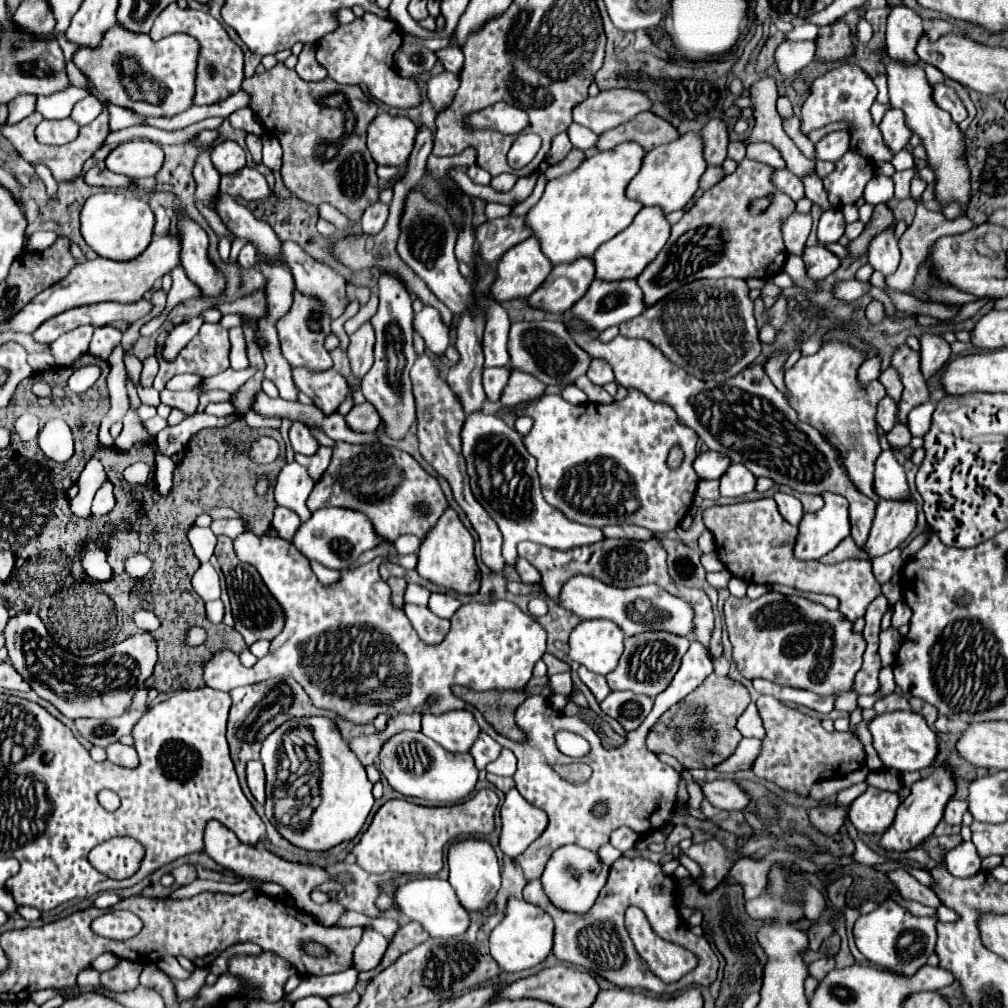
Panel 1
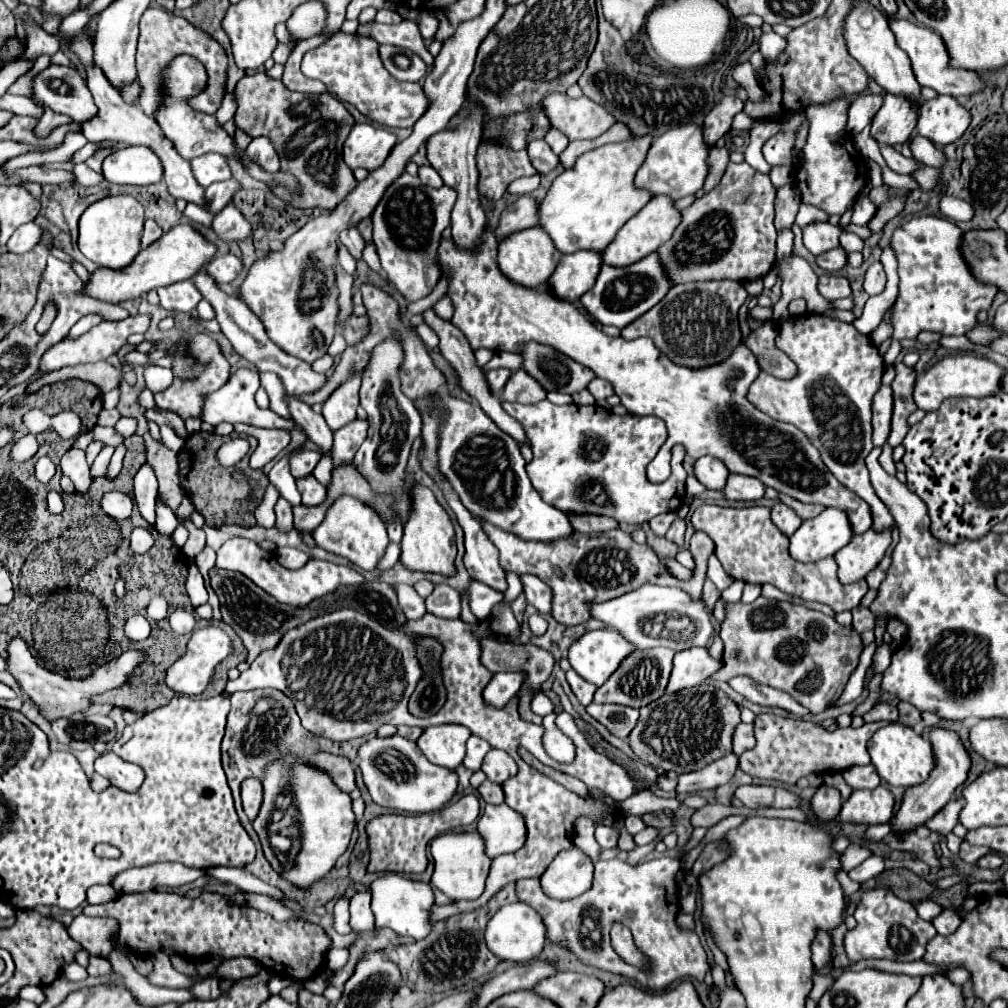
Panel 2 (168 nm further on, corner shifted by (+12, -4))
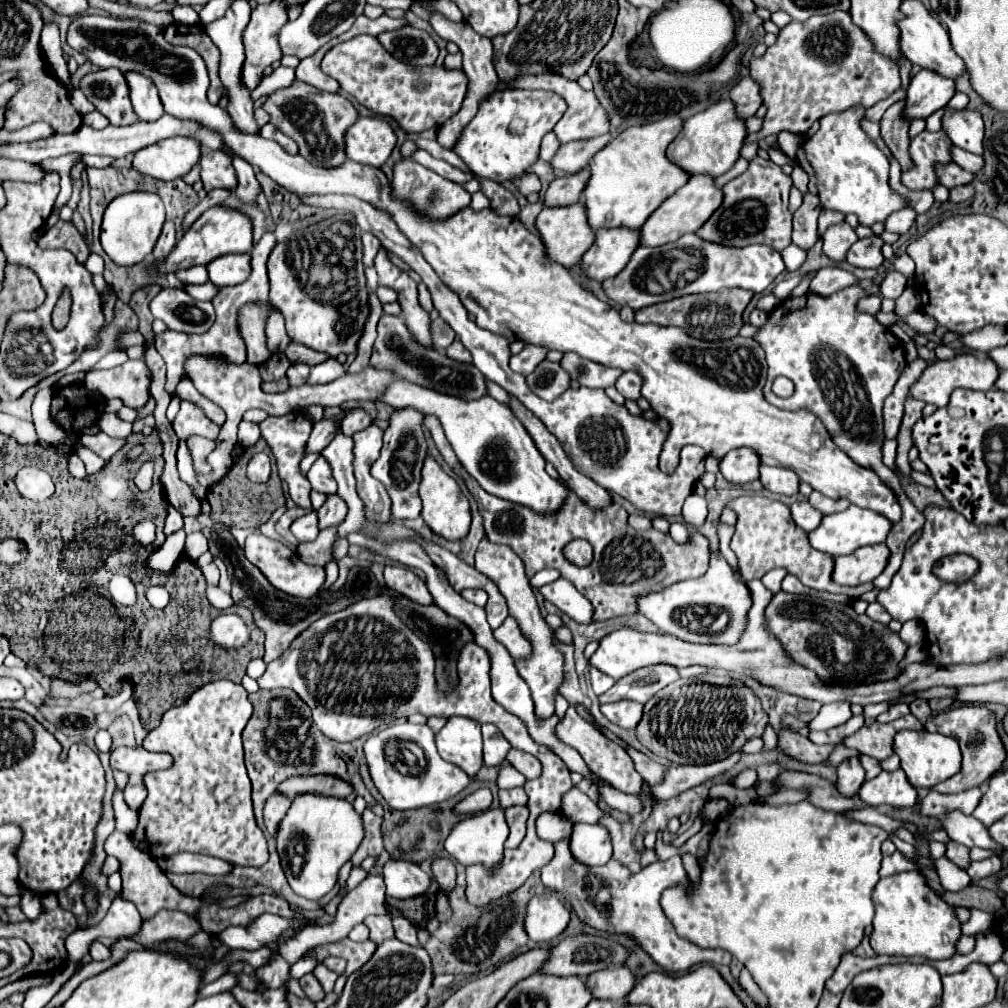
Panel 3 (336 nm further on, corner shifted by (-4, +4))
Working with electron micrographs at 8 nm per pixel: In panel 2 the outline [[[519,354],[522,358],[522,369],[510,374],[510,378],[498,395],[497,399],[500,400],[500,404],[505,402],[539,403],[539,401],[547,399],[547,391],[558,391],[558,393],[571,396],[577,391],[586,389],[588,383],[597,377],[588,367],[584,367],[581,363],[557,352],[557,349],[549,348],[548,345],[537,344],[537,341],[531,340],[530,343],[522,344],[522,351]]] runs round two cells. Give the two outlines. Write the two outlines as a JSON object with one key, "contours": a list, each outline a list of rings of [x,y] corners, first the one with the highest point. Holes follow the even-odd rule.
{"contours":[[[[537,341],[522,344],[519,354],[522,370],[539,381],[546,392],[558,391],[571,396],[586,389],[588,383],[597,377],[588,367],[557,352],[557,349],[537,344]]],[[[519,369],[510,374],[497,399],[500,400],[500,404],[505,402],[534,404],[547,399],[546,393],[539,381],[534,380],[526,371]]]]}

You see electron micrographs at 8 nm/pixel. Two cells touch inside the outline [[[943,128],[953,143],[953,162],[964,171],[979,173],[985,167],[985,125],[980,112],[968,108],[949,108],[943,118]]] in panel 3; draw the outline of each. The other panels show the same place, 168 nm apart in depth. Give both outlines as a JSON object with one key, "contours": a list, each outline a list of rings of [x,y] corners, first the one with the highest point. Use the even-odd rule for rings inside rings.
{"contours":[[[[949,108],[943,118],[943,128],[953,146],[983,156],[985,125],[979,111]]],[[[952,146],[951,153],[953,162],[957,163],[957,165],[961,169],[964,169],[964,171],[976,174],[985,167],[985,160],[983,156],[964,151],[963,149],[959,149],[959,147],[955,146]]]]}

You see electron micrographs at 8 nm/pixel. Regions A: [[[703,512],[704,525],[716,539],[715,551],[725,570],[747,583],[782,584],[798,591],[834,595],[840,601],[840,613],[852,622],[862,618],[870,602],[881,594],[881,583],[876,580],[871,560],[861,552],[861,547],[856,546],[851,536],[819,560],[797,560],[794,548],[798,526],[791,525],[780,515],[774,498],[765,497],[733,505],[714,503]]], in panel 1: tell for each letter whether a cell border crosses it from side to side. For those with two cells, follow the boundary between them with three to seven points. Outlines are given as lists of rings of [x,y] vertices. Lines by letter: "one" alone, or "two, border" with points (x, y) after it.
A: two, border (868, 559), (849, 557), (832, 563), (818, 560)

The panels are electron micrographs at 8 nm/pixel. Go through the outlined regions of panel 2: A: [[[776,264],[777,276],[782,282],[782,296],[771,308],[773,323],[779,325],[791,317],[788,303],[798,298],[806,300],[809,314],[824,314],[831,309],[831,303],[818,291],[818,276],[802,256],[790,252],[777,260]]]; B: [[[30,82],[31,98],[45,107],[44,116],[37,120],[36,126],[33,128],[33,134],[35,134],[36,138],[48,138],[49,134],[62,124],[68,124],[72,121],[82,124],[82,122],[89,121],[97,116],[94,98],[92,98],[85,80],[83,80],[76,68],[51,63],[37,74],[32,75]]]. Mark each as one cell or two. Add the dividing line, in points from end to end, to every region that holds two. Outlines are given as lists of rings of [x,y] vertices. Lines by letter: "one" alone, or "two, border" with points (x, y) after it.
A: one
B: two, border (45, 108), (49, 107), (56, 112), (65, 114), (72, 120)

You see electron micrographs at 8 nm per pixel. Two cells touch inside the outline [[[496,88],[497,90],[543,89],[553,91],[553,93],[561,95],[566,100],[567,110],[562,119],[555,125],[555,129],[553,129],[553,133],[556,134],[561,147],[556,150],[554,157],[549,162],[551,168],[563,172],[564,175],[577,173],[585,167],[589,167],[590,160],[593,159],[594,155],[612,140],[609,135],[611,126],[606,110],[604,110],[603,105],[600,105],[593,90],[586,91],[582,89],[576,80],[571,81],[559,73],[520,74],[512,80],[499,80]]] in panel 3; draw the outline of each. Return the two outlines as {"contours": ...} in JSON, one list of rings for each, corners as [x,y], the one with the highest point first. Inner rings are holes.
{"contours":[[[[540,73],[536,75],[532,74],[520,74],[513,78],[512,80],[499,80],[496,84],[497,90],[505,89],[543,89],[545,91],[553,91],[561,95],[564,100],[566,100],[567,110],[564,113],[564,116],[558,124],[555,125],[553,133],[556,134],[560,146],[565,143],[571,143],[572,141],[581,141],[592,139],[596,137],[601,137],[601,135],[609,134],[611,129],[609,123],[608,114],[604,110],[603,105],[600,105],[596,94],[592,91],[586,91],[582,89],[578,82],[571,81],[570,79],[561,76],[559,73]]],[[[606,134],[592,139],[565,143],[556,150],[549,166],[563,172],[564,175],[580,172],[585,167],[589,167],[590,160],[593,159],[594,155],[611,140],[611,136]]]]}

